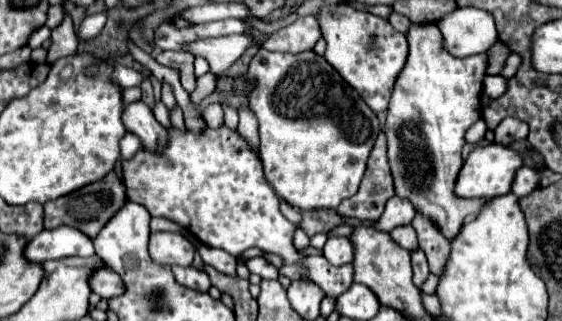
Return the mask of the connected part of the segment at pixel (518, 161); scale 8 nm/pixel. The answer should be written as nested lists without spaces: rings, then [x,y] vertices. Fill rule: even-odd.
[[[491,143],[487,147],[475,147],[467,157],[467,161],[463,163],[463,169],[459,171],[455,193],[459,197],[487,197],[487,199],[507,195],[511,191],[515,173],[517,169],[521,169],[521,165],[523,165],[523,155],[507,145]]]

